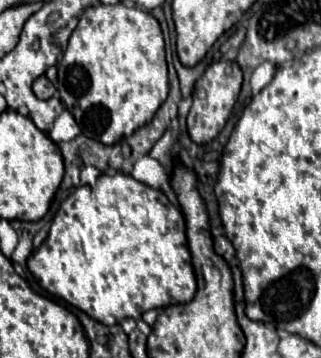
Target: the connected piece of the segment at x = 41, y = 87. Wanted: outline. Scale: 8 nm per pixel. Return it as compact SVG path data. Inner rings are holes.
M40 76L40 78L34 82L34 94L36 94L40 100L52 98L54 92L56 92L56 88L54 88L54 84L52 84L46 76Z

